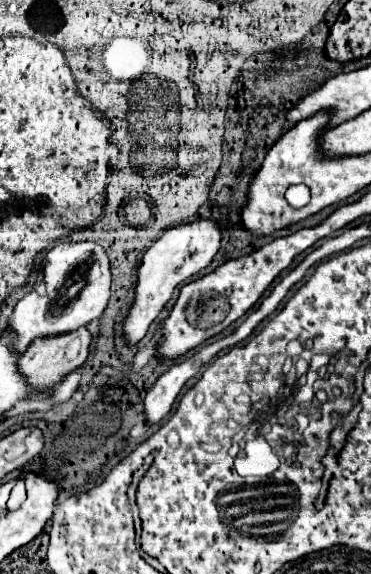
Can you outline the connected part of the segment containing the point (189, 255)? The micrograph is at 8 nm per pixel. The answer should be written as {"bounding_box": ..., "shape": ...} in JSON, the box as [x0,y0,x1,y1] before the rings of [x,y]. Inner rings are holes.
{"bounding_box":[124,220,222,344],"shape":[[[194,220],[190,224],[180,224],[164,230],[164,234],[148,248],[148,262],[142,260],[142,266],[138,268],[136,298],[128,318],[124,320],[124,334],[128,344],[136,344],[138,340],[144,338],[148,326],[154,322],[164,304],[172,298],[172,292],[178,284],[186,282],[190,276],[198,274],[212,262],[212,258],[220,250],[220,240],[222,240],[220,222]]]}

